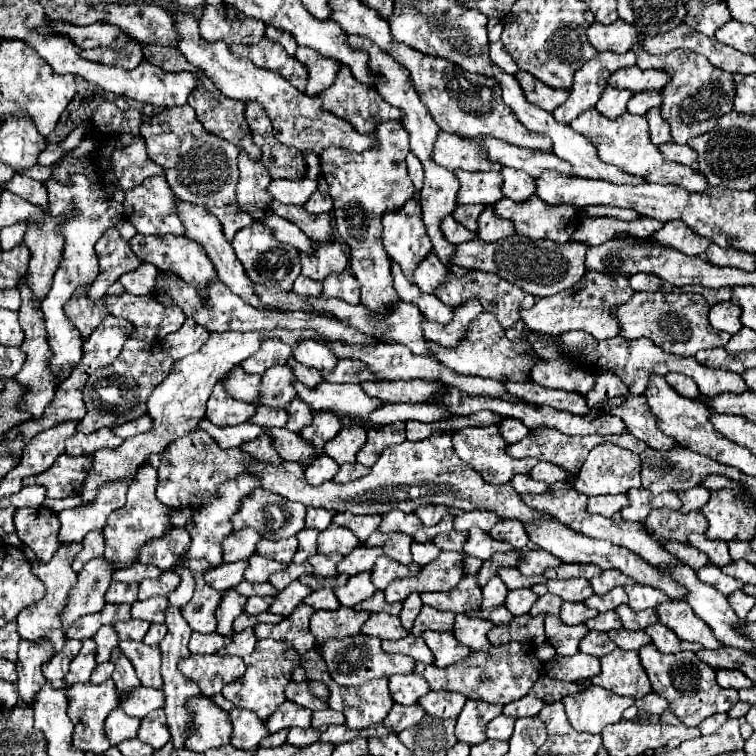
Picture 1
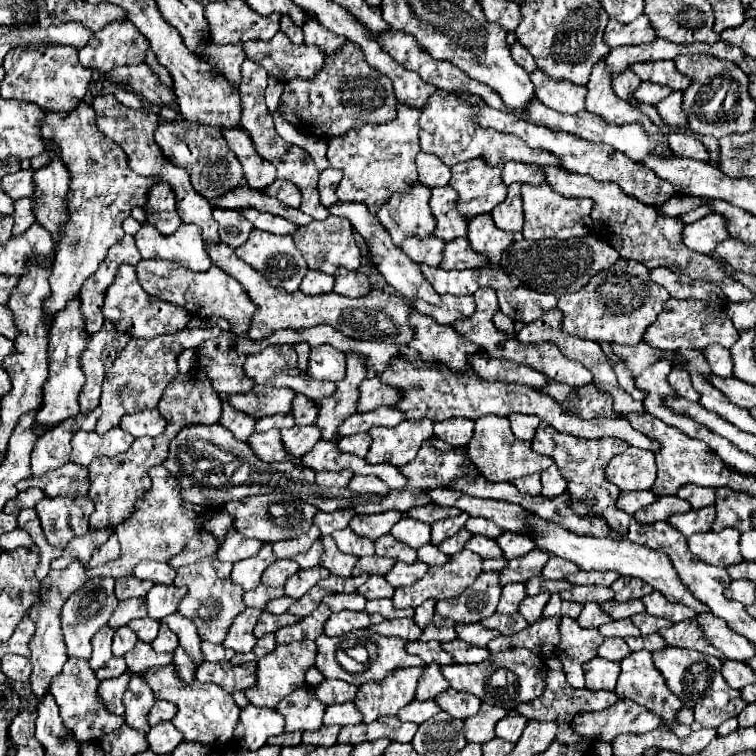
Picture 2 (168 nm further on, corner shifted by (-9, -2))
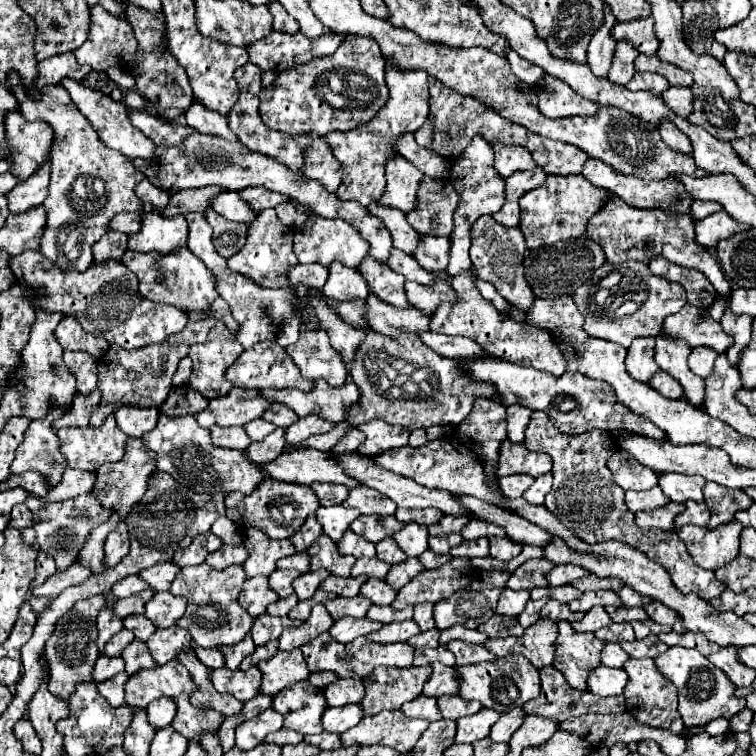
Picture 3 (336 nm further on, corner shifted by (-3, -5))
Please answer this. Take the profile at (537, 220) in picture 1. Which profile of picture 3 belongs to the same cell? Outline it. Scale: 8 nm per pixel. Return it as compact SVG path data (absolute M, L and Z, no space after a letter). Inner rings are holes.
M549 176L543 186L523 194L521 206L521 230L527 240L527 248L541 248L559 240L571 240L585 236L587 220L597 214L615 196L609 190L595 188L585 176Z

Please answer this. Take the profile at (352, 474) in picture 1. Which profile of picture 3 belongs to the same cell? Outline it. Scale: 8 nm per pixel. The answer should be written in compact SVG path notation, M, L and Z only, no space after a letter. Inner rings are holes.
M357 486L349 490L347 500L343 502L345 508L357 508L361 514L381 514L389 516L395 514L395 502L389 500L385 494L369 488L369 486Z

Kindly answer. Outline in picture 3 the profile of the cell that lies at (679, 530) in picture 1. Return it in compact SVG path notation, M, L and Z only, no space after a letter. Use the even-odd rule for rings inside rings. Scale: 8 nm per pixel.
M689 500L689 502L685 502L685 506L687 506L685 512L675 518L675 526L677 526L677 528L681 528L681 526L685 526L685 524L707 526L711 514L709 514L709 508L705 506L705 502L693 502L693 500Z

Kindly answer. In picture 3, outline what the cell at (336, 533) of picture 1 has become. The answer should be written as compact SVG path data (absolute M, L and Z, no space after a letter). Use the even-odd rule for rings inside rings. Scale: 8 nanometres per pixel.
M347 530L345 536L337 542L337 548L339 548L339 554L343 556L355 556L355 558L373 558L375 556L375 544L357 536L353 530Z

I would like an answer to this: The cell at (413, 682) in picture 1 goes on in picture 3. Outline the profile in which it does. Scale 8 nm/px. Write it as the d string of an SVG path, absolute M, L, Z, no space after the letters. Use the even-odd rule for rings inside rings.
M433 662L433 676L429 678L429 682L423 688L425 696L445 696L445 694L459 694L459 682L461 676L457 674L455 666L445 666L441 662Z

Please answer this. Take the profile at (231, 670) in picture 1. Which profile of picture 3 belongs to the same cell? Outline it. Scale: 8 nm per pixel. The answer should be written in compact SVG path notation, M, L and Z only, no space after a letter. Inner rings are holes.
M223 666L219 670L213 670L211 682L217 692L233 694L237 700L247 702L259 694L261 670L253 666L247 672L243 672L243 670L229 670Z

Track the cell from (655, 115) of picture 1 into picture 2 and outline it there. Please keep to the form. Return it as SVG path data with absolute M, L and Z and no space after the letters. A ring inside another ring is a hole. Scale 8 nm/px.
M673 91L667 99L663 99L663 101L657 105L659 117L661 117L663 123L669 125L671 129L675 129L675 127L683 129L683 127L687 125L687 117L683 115L683 111L681 111L681 107L679 107L681 95L683 95L681 91Z

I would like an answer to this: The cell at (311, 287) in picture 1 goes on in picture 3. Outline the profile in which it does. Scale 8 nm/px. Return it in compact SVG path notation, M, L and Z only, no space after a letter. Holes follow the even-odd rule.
M295 264L289 270L291 282L301 282L303 286L317 286L321 288L325 284L327 268L321 264Z

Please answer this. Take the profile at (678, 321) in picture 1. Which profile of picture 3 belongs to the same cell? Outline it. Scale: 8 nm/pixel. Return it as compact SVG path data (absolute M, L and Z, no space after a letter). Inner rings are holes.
M685 304L677 314L665 318L663 332L671 338L687 340L691 348L709 346L721 352L733 344L733 338L721 330L721 324L713 320L707 310L697 310L697 306L689 304Z

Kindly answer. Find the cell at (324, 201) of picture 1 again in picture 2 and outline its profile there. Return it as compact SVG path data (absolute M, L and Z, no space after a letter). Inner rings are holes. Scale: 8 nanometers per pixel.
M325 169L319 177L319 197L321 197L321 203L325 207L331 207L335 205L339 199L335 195L335 189L339 185L339 179L341 179L341 171L339 169Z

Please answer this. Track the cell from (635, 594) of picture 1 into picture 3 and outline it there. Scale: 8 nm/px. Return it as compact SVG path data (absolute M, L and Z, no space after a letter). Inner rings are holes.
M651 602L649 606L645 606L645 612L649 614L649 618L657 624L669 624L673 628L673 632L687 632L681 616L675 610L669 610L665 604L661 602Z

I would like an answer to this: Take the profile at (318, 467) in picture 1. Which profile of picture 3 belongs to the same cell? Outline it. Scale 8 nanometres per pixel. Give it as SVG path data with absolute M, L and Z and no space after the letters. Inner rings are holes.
M313 482L313 490L319 498L321 506L333 506L333 504L343 504L343 500L347 498L349 490L345 486L337 486L337 484L323 484L323 482Z

